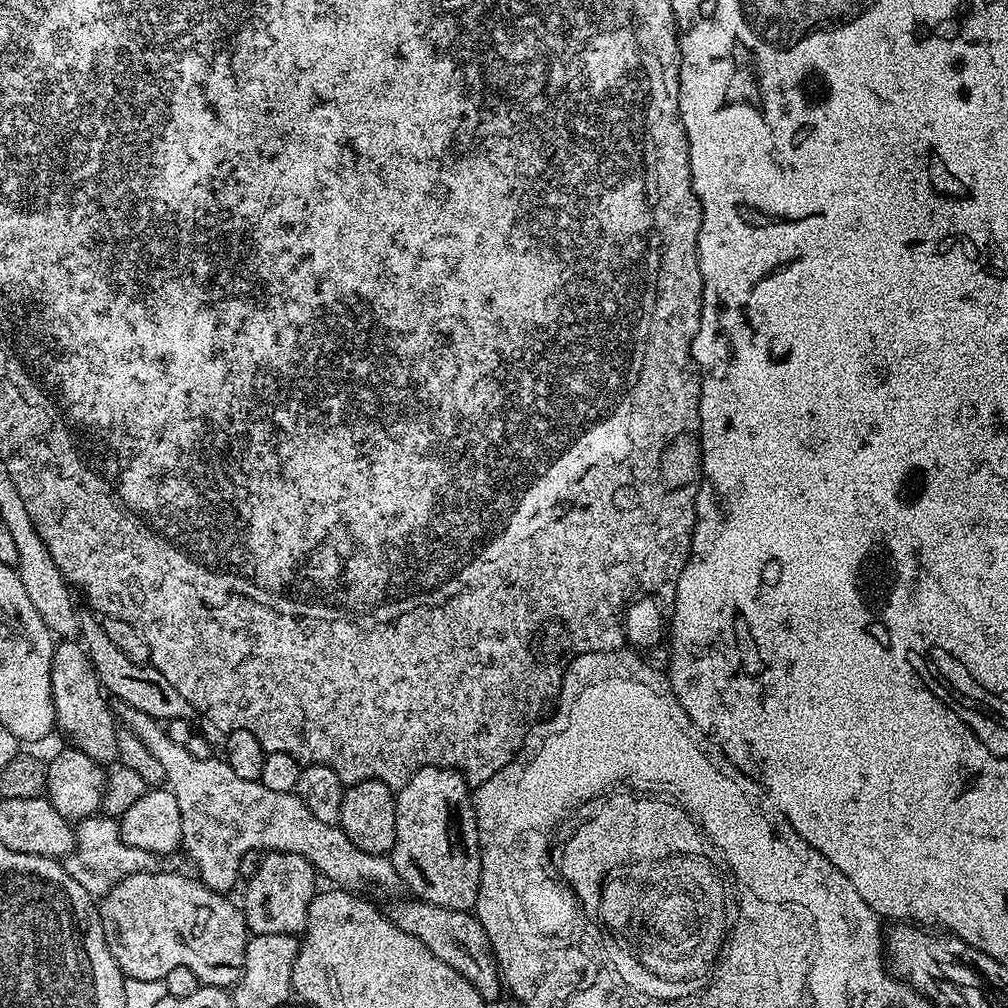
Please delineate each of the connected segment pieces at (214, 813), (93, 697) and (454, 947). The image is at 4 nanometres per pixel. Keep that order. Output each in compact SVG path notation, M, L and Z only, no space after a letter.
M117 703L114 712L119 723L158 758L163 783L174 794L174 802L178 802L183 851L188 851L189 858L196 863L195 875L210 890L231 893L240 876L240 860L247 852L293 852L309 860L323 879L325 876L333 880L335 887L345 890L360 890L356 888L397 879L388 856L358 850L339 826L318 822L295 792L266 790L259 780L238 778L223 758L194 758L169 737L161 721L142 714L142 710L134 710L134 706Z
M61 639L53 647L52 661L49 664L49 680L56 711L56 728L68 739L65 741L82 754L97 760L101 766L115 761L118 726L114 721L114 712L110 704L108 708L109 701L102 691L102 685L96 677L95 670L88 662L88 656L75 639Z
M408 898L408 901L394 901L389 908L386 908L386 915L394 926L398 926L398 930L418 938L418 942L422 942L422 946L426 946L426 950L430 950L434 958L458 970L458 974L462 974L462 978L466 978L466 982L470 982L474 990L478 990L478 994L485 1002L499 998L500 988L502 992L500 970L492 954L486 930L472 912L439 908L427 904L424 900Z

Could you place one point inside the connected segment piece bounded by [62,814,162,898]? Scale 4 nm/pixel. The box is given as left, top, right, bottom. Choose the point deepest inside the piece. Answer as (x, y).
(99, 858)

